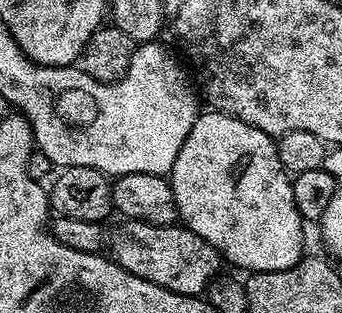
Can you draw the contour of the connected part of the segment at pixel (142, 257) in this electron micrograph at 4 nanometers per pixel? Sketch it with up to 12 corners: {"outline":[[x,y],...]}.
{"outline":[[129,219],[109,238],[124,271],[180,295],[224,262],[181,223]]}

